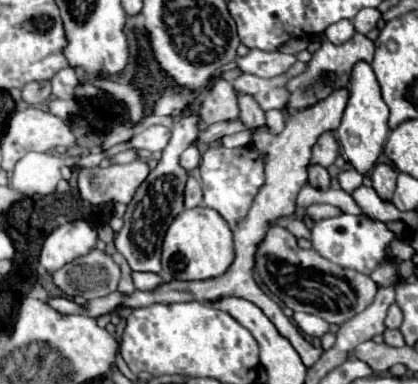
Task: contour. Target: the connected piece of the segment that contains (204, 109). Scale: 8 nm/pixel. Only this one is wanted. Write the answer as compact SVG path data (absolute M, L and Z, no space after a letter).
M217 81L213 91L203 97L199 115L205 125L213 125L217 121L237 121L239 105L233 85L229 81Z

